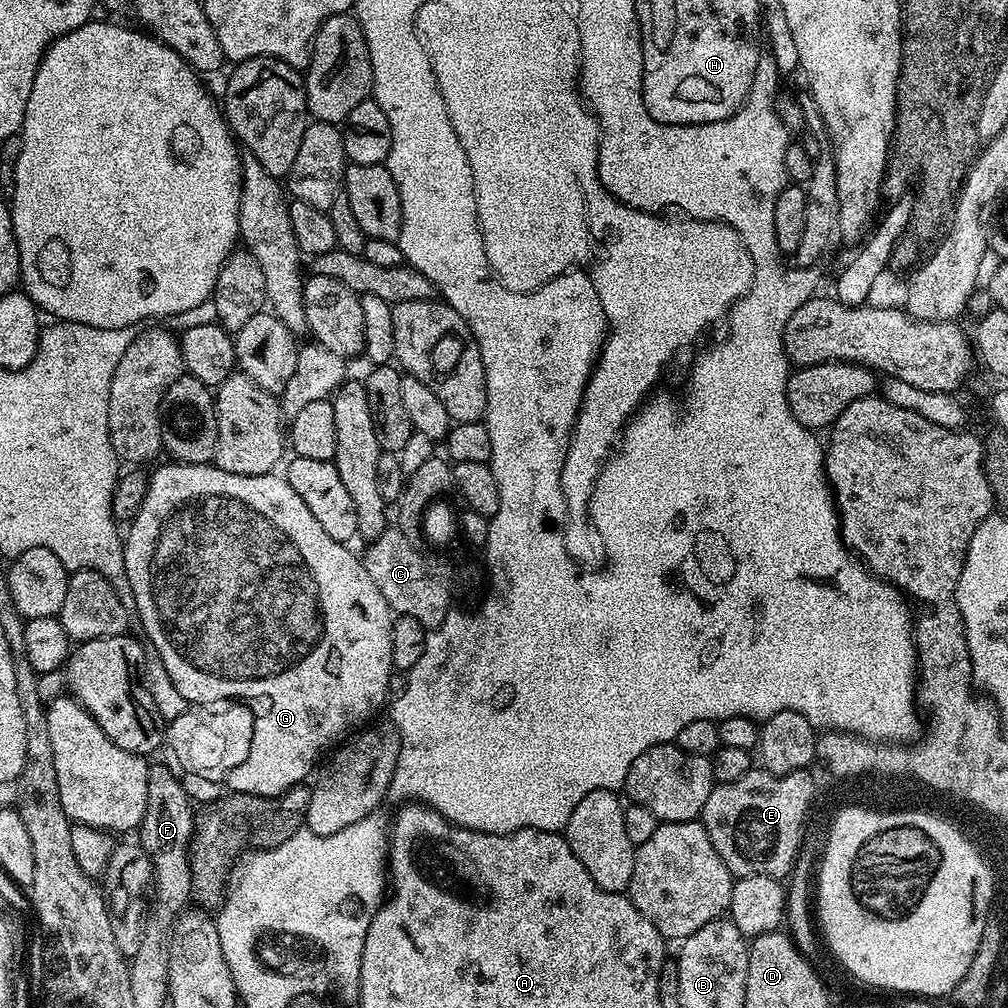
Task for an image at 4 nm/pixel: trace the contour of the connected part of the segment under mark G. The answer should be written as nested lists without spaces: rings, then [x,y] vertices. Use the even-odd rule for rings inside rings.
[[[212,462],[167,463],[148,476],[146,498],[138,514],[127,525],[128,532],[126,528],[126,535],[123,537],[126,578],[134,594],[135,615],[140,615],[140,624],[144,627],[145,634],[152,639],[151,647],[160,655],[162,666],[166,666],[166,674],[170,674],[174,686],[178,686],[178,694],[182,694],[182,698],[196,706],[212,706],[220,702],[216,700],[232,700],[235,696],[240,702],[257,700],[257,704],[254,704],[256,728],[252,731],[250,754],[228,769],[226,784],[234,792],[255,796],[281,796],[289,788],[304,782],[308,771],[315,766],[316,759],[324,751],[327,753],[337,741],[347,737],[357,726],[371,721],[371,716],[383,706],[384,699],[385,704],[389,699],[388,679],[394,675],[390,654],[390,630],[394,619],[392,607],[388,605],[386,598],[382,598],[382,590],[374,586],[374,578],[370,578],[363,559],[357,553],[355,556],[348,544],[330,538],[330,534],[322,530],[322,526],[314,519],[314,514],[310,514],[306,502],[302,502],[302,498],[294,494],[294,486],[290,486],[283,475],[226,474],[226,470],[217,468]]]

